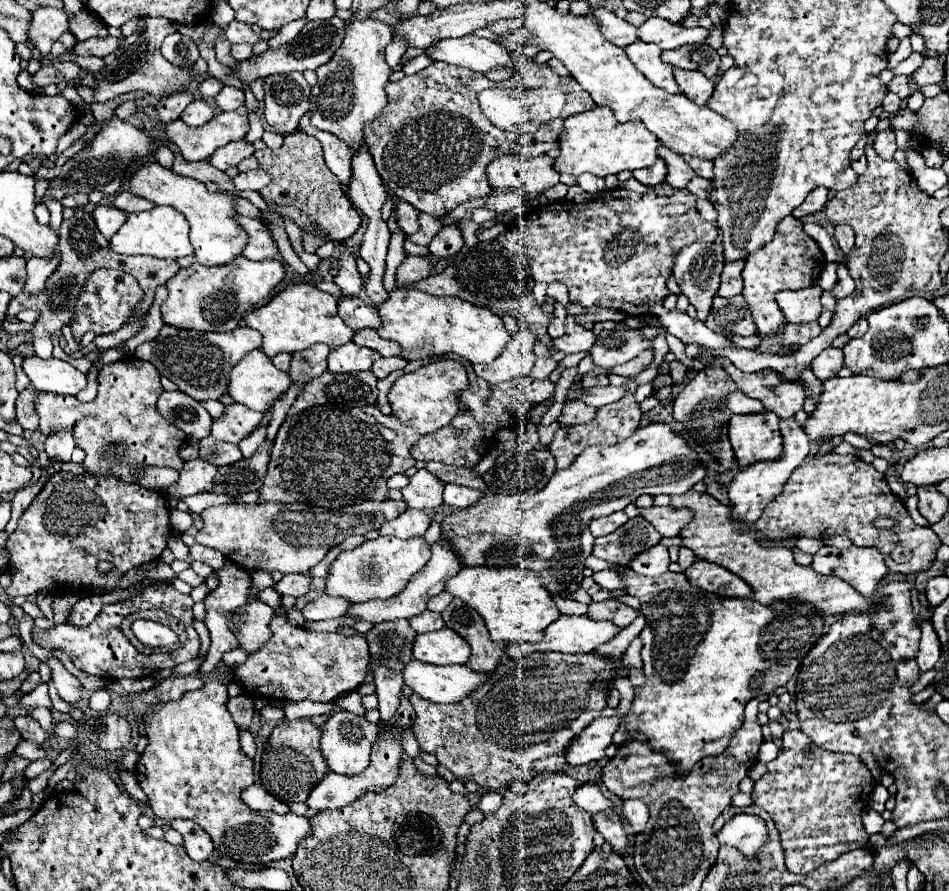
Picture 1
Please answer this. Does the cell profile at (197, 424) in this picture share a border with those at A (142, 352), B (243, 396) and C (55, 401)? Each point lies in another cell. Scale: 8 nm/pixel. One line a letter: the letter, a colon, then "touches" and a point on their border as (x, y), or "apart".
A: touches (189, 395)
B: apart
C: touches (168, 420)

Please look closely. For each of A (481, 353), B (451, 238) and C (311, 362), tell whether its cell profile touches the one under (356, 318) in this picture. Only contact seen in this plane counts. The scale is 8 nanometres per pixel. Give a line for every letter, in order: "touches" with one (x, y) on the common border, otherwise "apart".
A: touches (379, 317)
B: apart
C: apart

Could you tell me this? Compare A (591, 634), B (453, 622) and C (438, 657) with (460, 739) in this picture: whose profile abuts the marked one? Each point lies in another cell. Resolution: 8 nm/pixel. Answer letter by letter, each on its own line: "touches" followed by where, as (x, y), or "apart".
A: touches (549, 651)
B: touches (497, 665)
C: apart

